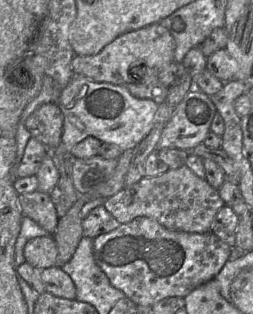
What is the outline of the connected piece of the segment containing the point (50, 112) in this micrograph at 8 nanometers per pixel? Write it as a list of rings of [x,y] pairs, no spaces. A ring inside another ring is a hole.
[[[56,102],[38,107],[25,125],[33,138],[43,143],[51,153],[58,147],[63,128],[63,115]]]

